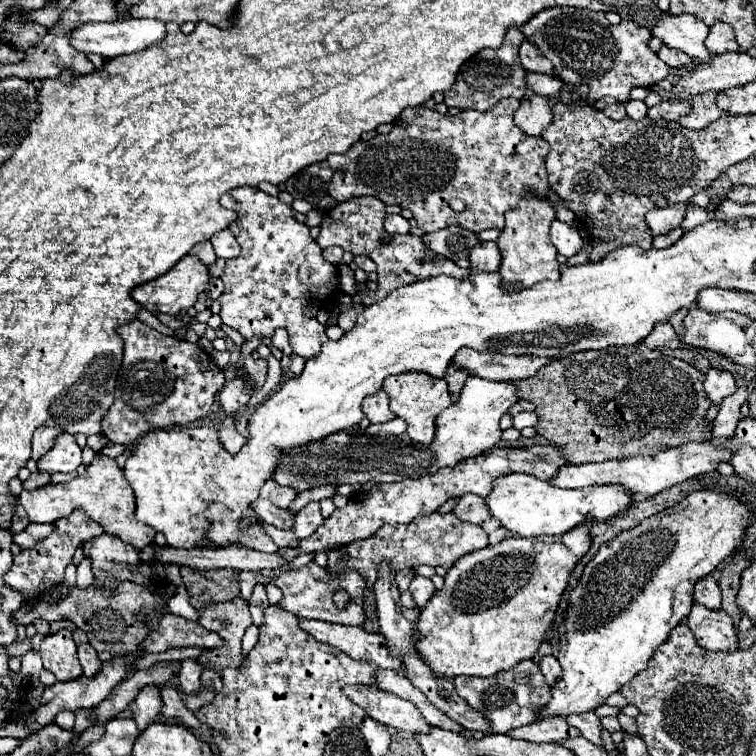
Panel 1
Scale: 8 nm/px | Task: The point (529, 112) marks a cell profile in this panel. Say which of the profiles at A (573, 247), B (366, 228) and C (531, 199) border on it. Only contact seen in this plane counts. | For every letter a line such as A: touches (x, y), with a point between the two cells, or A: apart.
A: apart
B: apart
C: apart

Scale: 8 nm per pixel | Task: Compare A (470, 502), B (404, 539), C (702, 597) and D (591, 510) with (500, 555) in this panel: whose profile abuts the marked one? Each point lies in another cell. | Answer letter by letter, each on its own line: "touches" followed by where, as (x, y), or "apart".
A: apart
B: touches (466, 553)
C: apart
D: touches (554, 535)

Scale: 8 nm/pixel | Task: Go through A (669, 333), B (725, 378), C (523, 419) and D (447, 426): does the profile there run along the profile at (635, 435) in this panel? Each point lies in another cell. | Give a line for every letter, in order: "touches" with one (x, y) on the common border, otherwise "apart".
A: touches (648, 347)
B: touches (705, 390)
C: touches (537, 418)
D: touches (515, 390)

